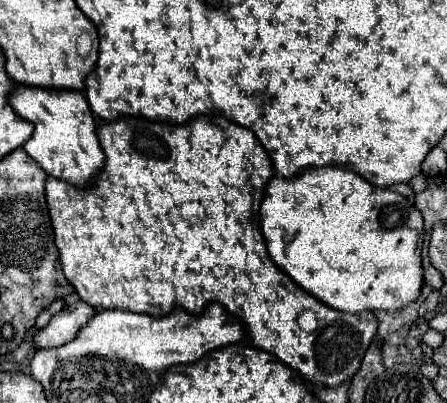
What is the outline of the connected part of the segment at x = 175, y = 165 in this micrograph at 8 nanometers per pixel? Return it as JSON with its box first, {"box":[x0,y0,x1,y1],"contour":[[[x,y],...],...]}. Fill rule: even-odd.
{"box":[46,115,378,387],"contour":[[[122,115],[114,121],[96,119],[96,133],[100,137],[100,147],[106,155],[106,161],[104,161],[104,167],[100,169],[100,173],[96,175],[96,181],[92,181],[90,187],[84,187],[84,189],[72,187],[72,185],[68,185],[68,181],[62,181],[62,179],[50,177],[50,175],[46,179],[46,203],[48,203],[48,211],[50,211],[54,235],[56,235],[56,247],[60,251],[62,271],[64,271],[66,279],[70,281],[70,285],[76,289],[76,293],[82,297],[82,301],[86,301],[86,303],[90,303],[98,309],[128,309],[128,311],[134,311],[134,313],[150,313],[150,315],[166,315],[174,309],[174,305],[180,305],[188,313],[198,315],[198,313],[204,311],[204,307],[210,301],[218,301],[226,307],[226,311],[230,311],[242,323],[246,323],[248,337],[252,339],[252,343],[256,347],[266,349],[268,353],[274,353],[280,361],[284,361],[292,369],[296,369],[308,381],[324,383],[328,387],[338,387],[340,383],[344,383],[346,379],[350,379],[358,373],[360,363],[364,359],[364,353],[366,353],[366,349],[370,347],[370,343],[376,335],[376,327],[378,327],[376,315],[372,311],[342,313],[342,311],[334,311],[334,309],[326,307],[324,303],[314,299],[310,293],[306,293],[302,287],[298,287],[284,271],[280,271],[270,261],[270,255],[268,255],[266,245],[264,245],[264,237],[260,233],[258,209],[260,209],[260,201],[262,201],[262,195],[264,195],[264,187],[274,177],[274,167],[272,167],[270,157],[266,155],[266,151],[262,149],[262,145],[258,143],[258,139],[254,137],[254,133],[250,129],[246,129],[238,123],[232,123],[222,115],[218,115],[218,123],[210,115],[196,115],[196,117],[188,119],[186,123],[150,121],[150,119],[144,119],[144,117]],[[306,309],[314,311],[316,319],[318,319],[318,329],[312,331],[312,333],[306,333],[298,327],[298,315]]]}

